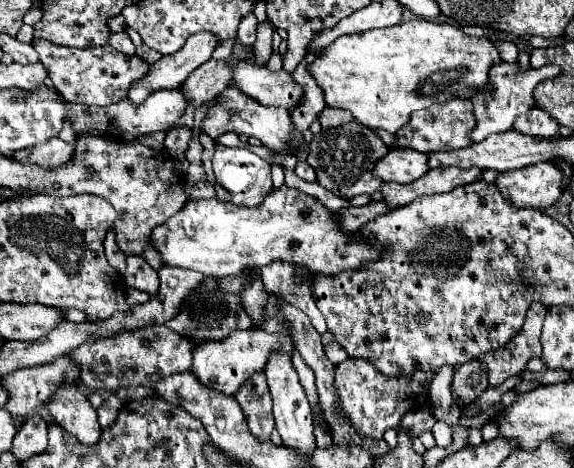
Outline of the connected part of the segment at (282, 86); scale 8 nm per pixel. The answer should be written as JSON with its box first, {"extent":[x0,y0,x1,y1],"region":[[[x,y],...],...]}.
{"extent":[232,56,302,108],"region":[[[254,56],[232,64],[232,82],[264,106],[292,108],[302,98],[302,88],[288,72],[270,72],[268,66],[258,66]]]}

